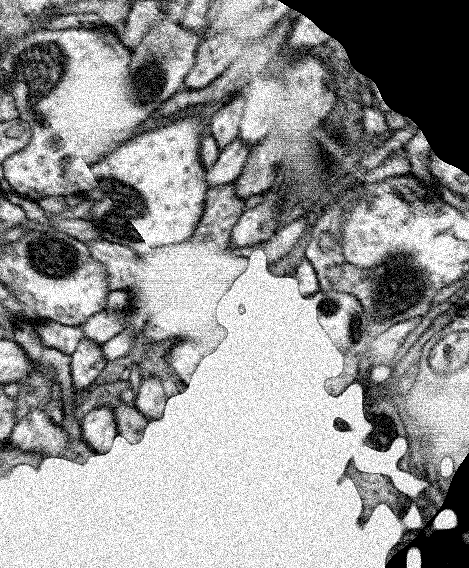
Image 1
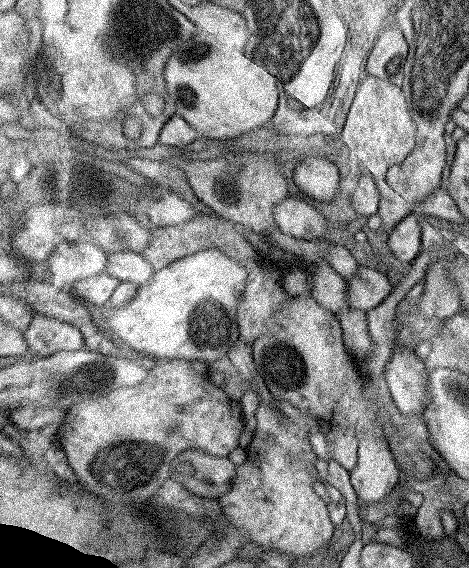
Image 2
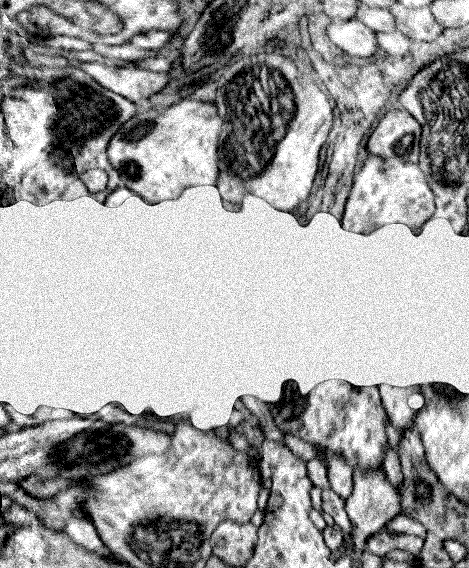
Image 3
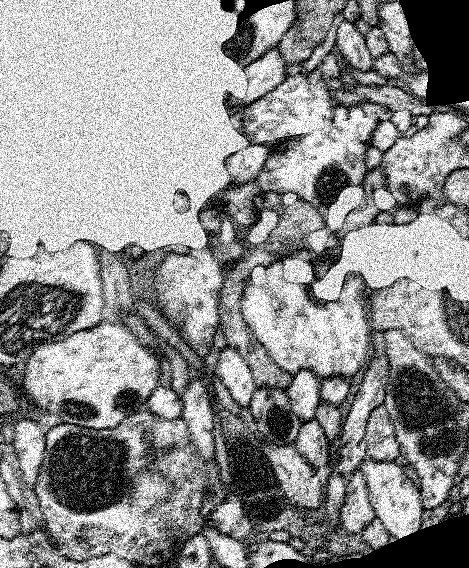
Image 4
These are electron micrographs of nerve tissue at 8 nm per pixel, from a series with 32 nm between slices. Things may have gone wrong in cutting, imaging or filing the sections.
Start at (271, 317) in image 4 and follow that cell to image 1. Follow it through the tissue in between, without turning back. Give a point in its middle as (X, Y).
(147, 195)

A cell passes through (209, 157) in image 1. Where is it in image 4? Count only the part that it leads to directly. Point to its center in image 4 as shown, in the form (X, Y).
(333, 388)

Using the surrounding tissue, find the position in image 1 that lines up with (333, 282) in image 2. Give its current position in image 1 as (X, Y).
(103, 333)

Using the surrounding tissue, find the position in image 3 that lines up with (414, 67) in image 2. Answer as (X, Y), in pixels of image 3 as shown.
(431, 143)

